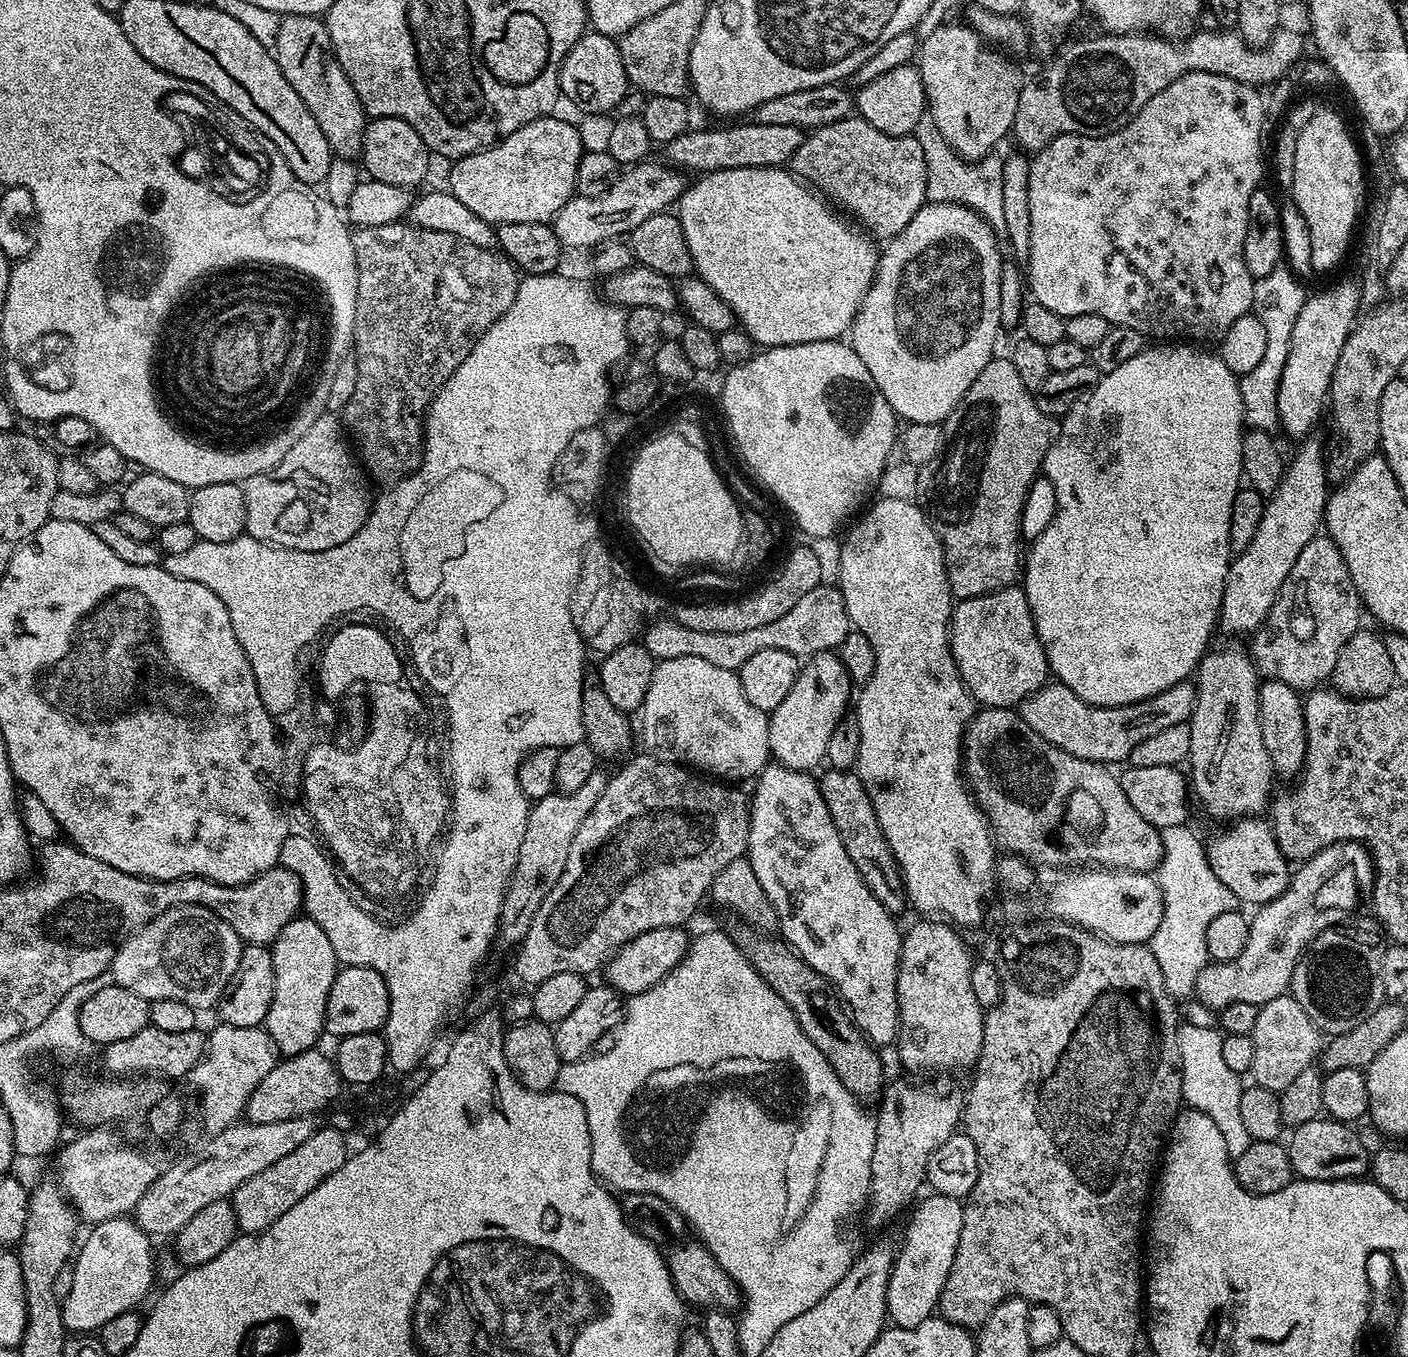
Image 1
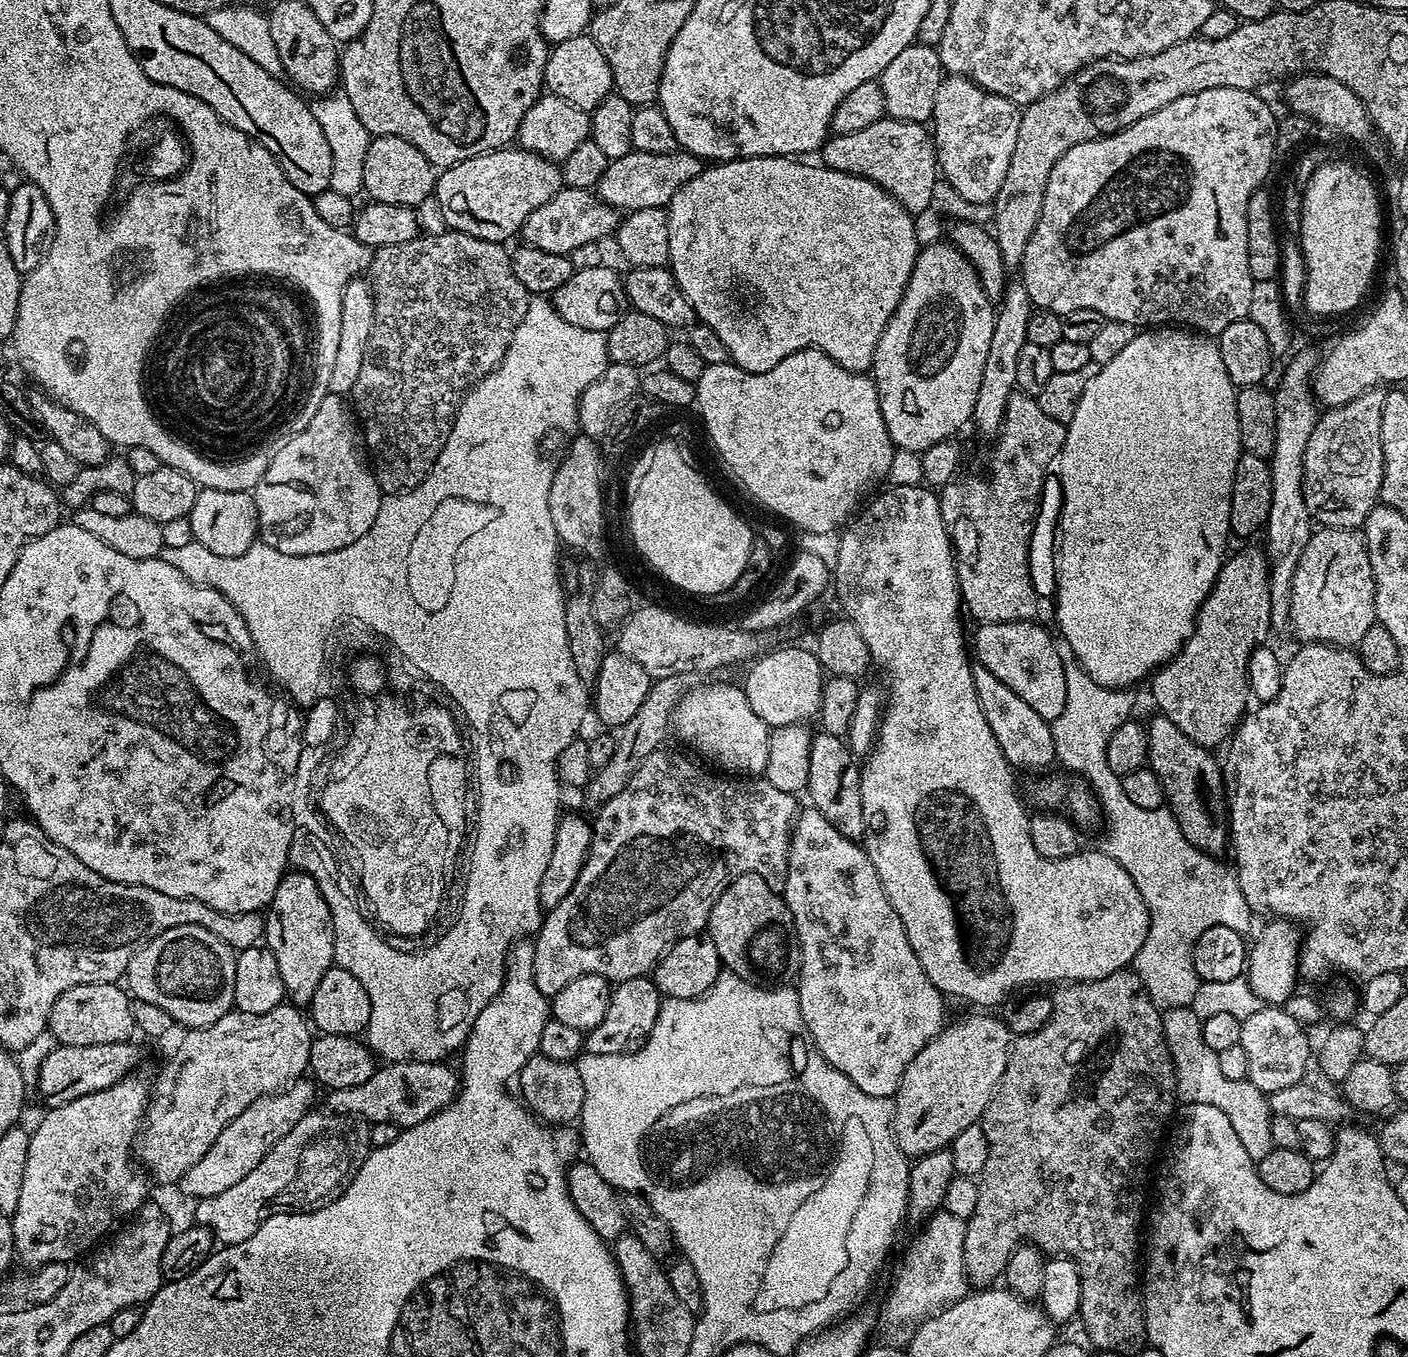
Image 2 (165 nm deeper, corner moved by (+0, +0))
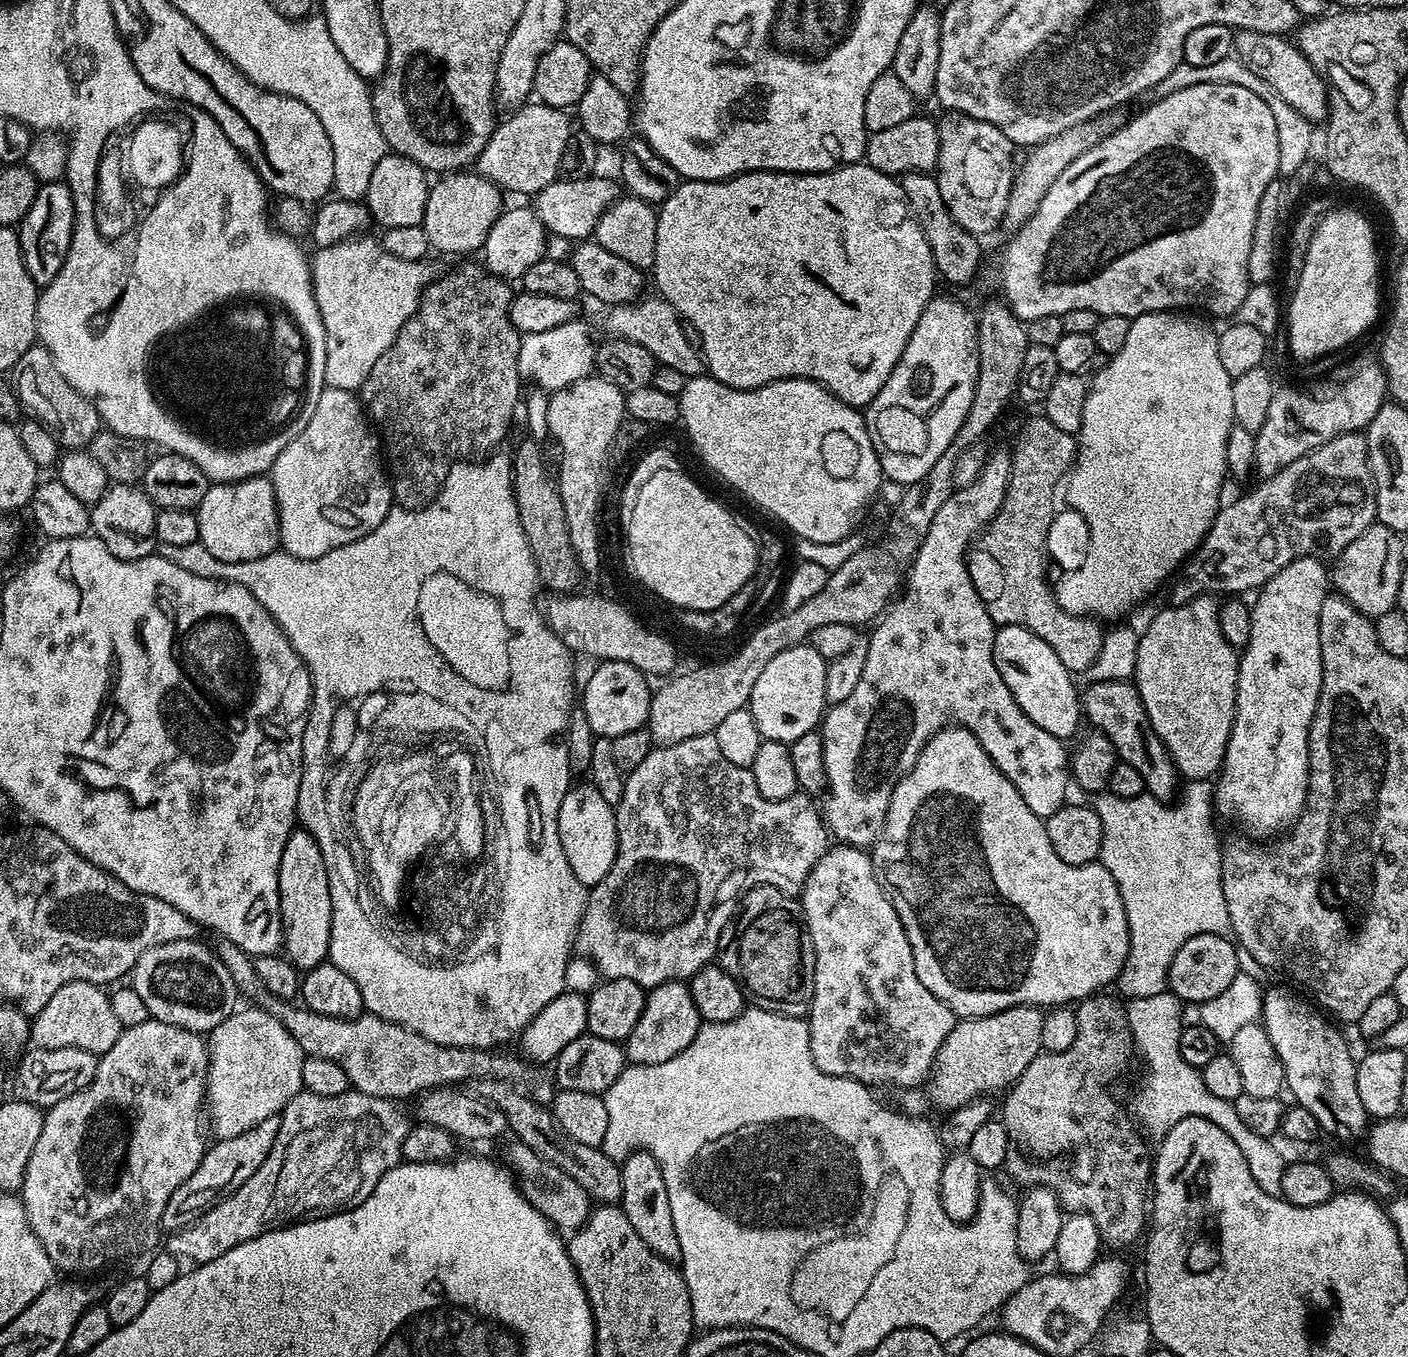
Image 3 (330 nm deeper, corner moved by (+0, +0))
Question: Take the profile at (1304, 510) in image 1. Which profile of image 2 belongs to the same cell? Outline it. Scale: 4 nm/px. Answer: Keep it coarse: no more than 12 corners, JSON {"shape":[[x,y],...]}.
{"shape":[[1227,557],[1188,641],[1159,715],[1215,749],[1249,711],[1273,627],[1268,557]]}

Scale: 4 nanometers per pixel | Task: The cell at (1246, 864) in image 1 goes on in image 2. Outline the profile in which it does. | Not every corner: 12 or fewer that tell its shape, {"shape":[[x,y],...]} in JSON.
{"shape":[[1170,718],[1147,721],[1148,762],[1195,848],[1228,844],[1219,759]]}

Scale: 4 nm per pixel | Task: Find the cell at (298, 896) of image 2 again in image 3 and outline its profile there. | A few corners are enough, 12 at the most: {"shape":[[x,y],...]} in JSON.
{"shape":[[305,830],[278,870],[283,955],[297,970],[328,960],[330,878]]}

